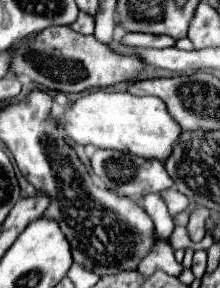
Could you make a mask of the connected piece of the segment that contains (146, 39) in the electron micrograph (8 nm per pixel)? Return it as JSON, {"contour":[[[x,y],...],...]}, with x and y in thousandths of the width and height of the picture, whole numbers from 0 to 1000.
{"contour":[[[573,118],[555,153],[645,160],[645,167],[773,167],[800,153],[782,125],[691,125],[691,118]]]}

